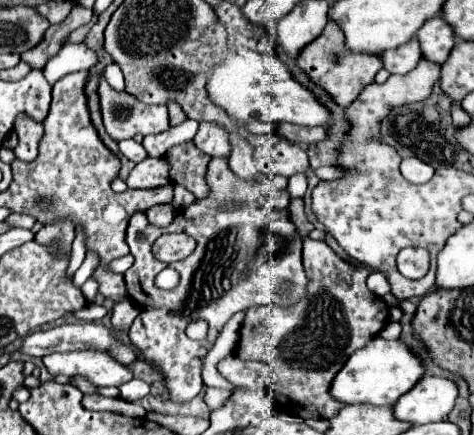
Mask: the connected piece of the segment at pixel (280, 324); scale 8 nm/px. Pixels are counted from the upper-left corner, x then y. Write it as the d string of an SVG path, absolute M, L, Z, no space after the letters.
M303 237L303 267L309 277L307 295L289 307L281 307L277 303L249 307L239 331L241 339L237 343L237 355L245 361L263 361L271 367L269 391L273 393L273 399L277 401L281 411L297 415L301 419L331 419L345 407L341 405L341 401L329 395L333 377L343 369L351 353L365 347L385 329L385 325L389 323L389 305L379 295L367 289L365 281L371 271L367 267L357 267L341 259L325 241Z

